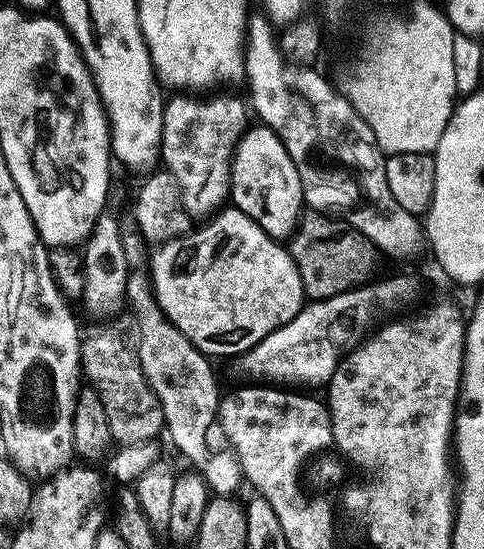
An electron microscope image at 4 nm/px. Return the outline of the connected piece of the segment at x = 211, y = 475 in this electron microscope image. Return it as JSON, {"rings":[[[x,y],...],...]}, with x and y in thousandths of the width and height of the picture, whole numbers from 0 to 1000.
{"rings":[[[252,417],[254,454],[262,463],[267,508],[258,541],[264,563],[287,597],[285,652],[293,674],[320,721],[326,723],[341,760],[339,781],[349,787],[357,812],[393,842],[397,854],[424,869],[424,878],[442,902],[477,903],[490,883],[500,883],[502,865],[488,827],[463,818],[446,820],[432,807],[432,781],[442,781],[448,743],[459,719],[448,718],[448,689],[432,668],[434,654],[395,627],[395,619],[362,594],[333,565],[316,534],[316,510],[304,490],[304,443],[281,417]]]}

